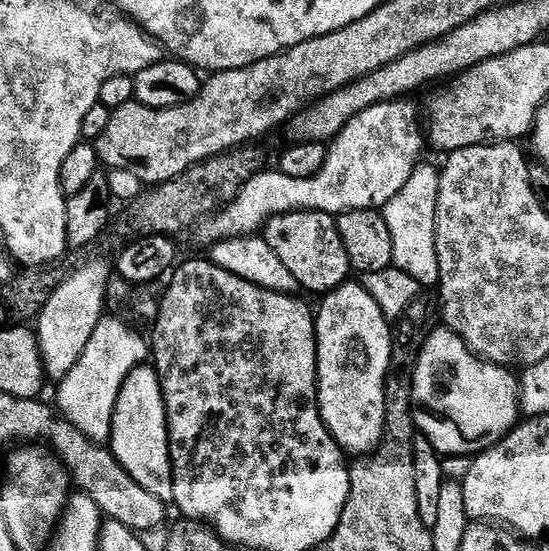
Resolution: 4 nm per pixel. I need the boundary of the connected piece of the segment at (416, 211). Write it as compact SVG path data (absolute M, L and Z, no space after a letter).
M421 165L405 178L405 186L383 207L383 216L393 240L393 265L409 273L422 286L438 284L439 263L435 251L435 211L439 195L438 166Z

